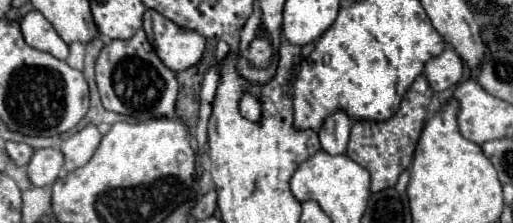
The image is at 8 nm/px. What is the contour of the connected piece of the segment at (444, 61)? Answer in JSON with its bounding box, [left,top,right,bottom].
[425,47,463,91]

